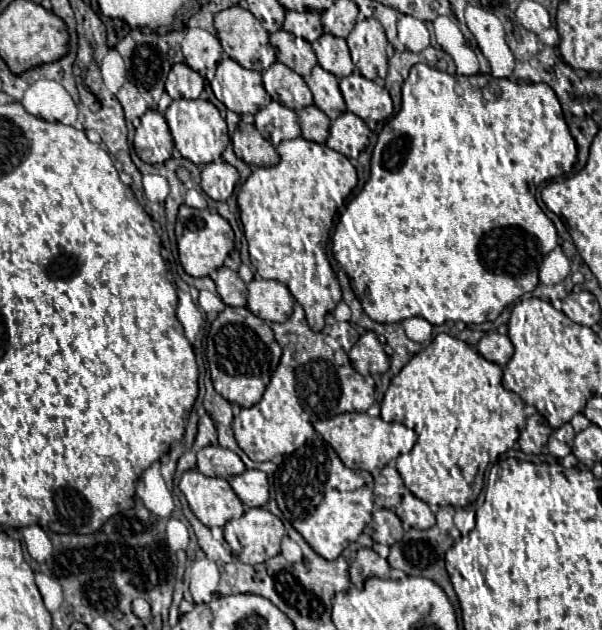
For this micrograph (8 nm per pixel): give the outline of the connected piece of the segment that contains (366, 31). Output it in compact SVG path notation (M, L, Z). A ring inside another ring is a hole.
M367 18L357 22L347 36L347 44L353 64L365 78L377 80L387 76L387 38L379 20Z

